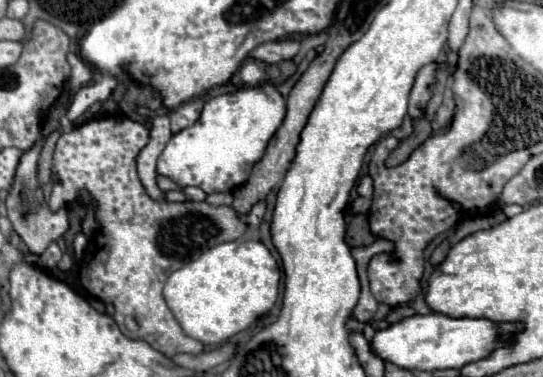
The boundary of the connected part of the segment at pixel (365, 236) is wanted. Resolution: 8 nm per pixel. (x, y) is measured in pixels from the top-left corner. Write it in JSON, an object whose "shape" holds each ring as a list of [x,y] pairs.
{"shape":[[[358,214],[350,220],[348,228],[346,228],[346,244],[348,246],[366,246],[372,244],[376,240],[376,236],[372,234],[372,230],[368,228],[368,218],[364,214]]]}

